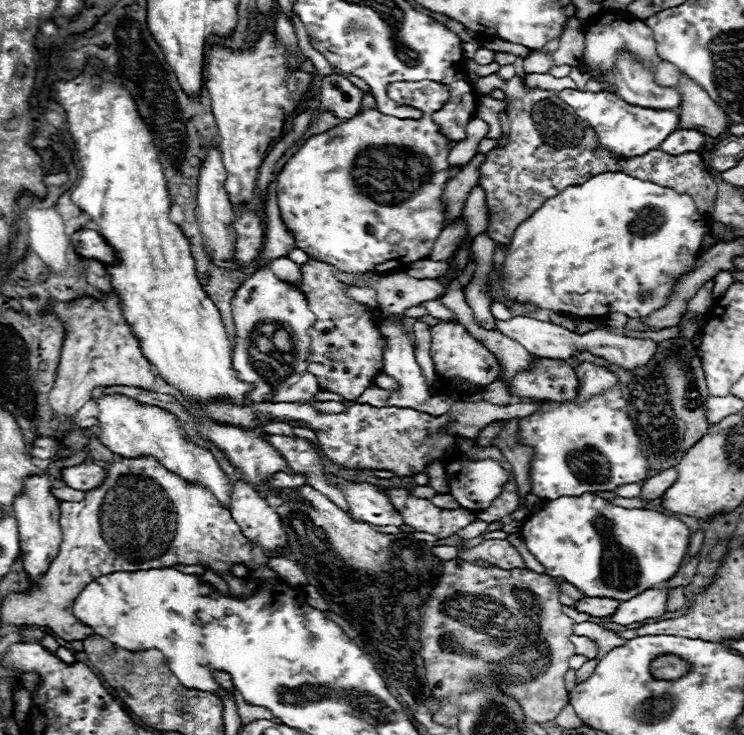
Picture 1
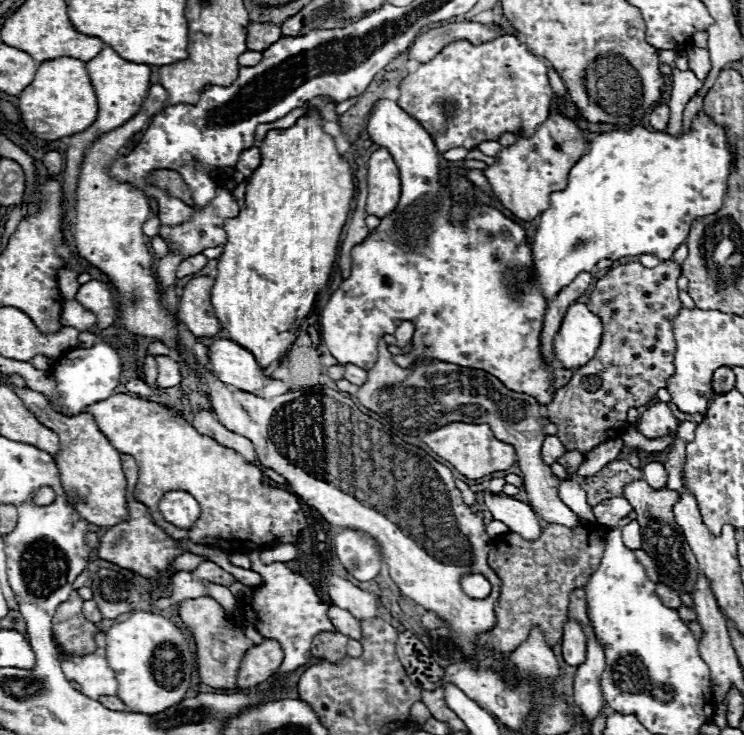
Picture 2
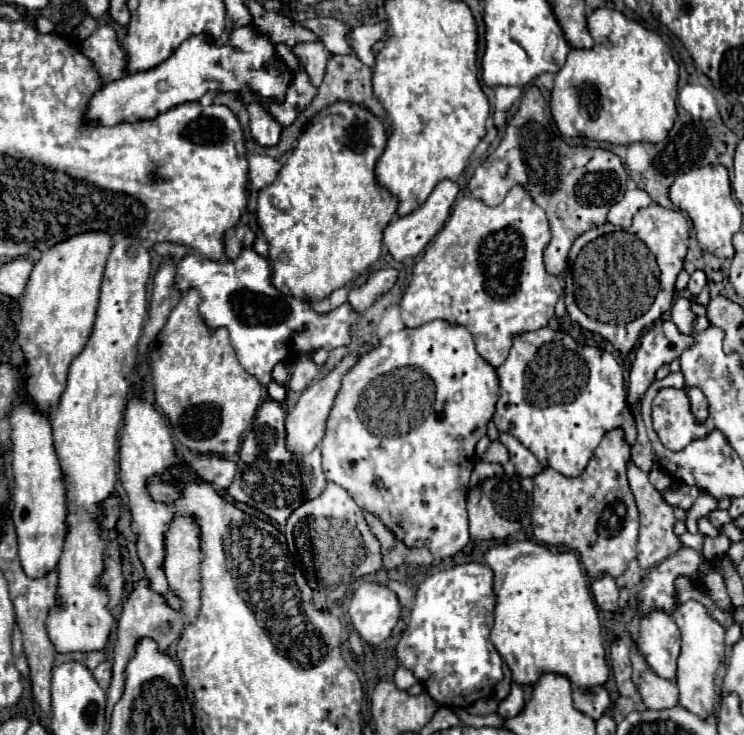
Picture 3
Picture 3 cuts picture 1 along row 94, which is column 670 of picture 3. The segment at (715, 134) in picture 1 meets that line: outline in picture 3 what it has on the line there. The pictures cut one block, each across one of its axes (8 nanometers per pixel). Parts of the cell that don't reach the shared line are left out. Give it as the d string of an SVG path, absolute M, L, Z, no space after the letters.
M632 644L630 648L630 658L634 666L634 684L638 686L638 692L646 704L648 710L666 710L678 704L678 686L672 680L660 678L652 670L648 670L648 664L644 662L644 656Z

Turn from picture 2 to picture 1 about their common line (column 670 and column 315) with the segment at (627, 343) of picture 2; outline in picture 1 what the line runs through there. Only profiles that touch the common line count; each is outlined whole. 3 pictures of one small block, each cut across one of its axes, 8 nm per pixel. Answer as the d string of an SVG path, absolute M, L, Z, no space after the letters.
M310 260L300 266L302 284L300 290L304 292L310 310L316 316L314 328L310 328L310 366L308 370L318 378L322 390L340 394L344 400L356 400L362 392L374 384L376 376L382 372L382 354L384 354L384 338L378 332L378 326L370 320L370 314L364 312L356 300L344 294L348 284L338 282L330 266L318 260Z

